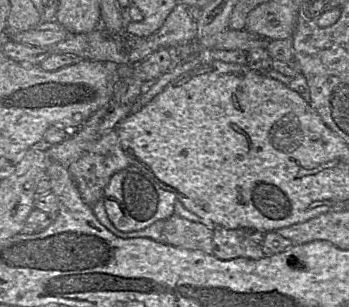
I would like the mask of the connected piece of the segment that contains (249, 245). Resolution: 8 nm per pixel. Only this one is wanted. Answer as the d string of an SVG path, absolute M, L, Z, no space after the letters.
M215 226L212 255L220 260L236 258L259 260L265 257L263 252L264 234L249 228L226 229Z

